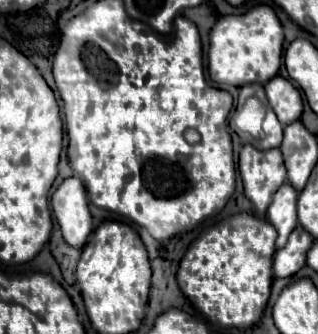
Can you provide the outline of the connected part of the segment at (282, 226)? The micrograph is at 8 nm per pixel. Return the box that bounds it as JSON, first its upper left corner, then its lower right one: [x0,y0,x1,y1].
[267,183,297,249]

